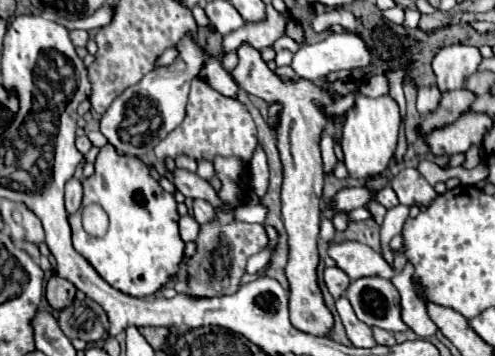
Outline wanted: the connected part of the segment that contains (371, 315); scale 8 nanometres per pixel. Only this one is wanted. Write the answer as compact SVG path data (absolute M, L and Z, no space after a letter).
M361 277L349 285L345 297L351 301L359 321L369 327L381 327L391 333L409 329L401 319L399 291L389 279Z

